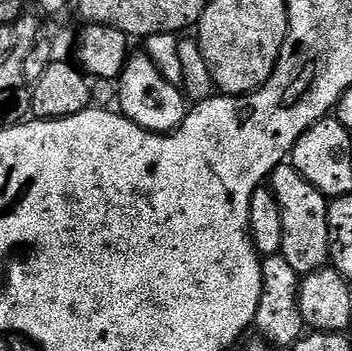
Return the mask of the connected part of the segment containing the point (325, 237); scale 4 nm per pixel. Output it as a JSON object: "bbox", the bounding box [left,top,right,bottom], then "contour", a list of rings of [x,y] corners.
{"bbox":[269,163,330,275],"contour":[[[283,163],[270,174],[269,188],[273,189],[280,203],[280,215],[284,219],[284,243],[281,255],[288,261],[289,266],[299,275],[315,273],[318,269],[327,268],[330,260],[330,236],[328,235],[328,198],[304,175],[294,170],[293,164]]]}

